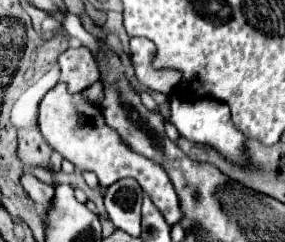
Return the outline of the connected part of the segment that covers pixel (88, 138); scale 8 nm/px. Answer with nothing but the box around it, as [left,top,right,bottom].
[38,83,182,225]

